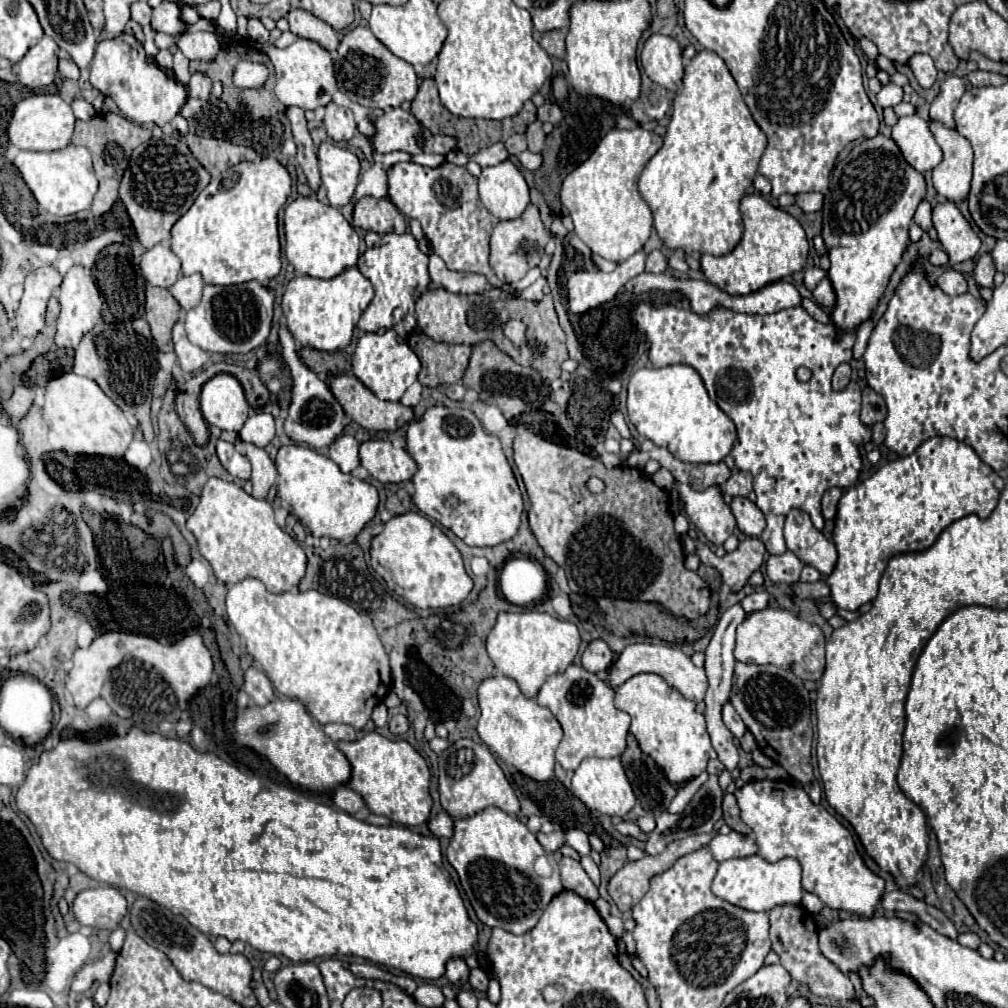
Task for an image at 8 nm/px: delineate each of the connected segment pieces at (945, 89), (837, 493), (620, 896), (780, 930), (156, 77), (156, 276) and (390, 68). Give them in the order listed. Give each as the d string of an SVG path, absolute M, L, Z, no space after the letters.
M949 76L943 84L941 84L941 92L937 94L937 98L931 102L931 120L939 120L943 122L947 128L955 128L953 124L953 112L965 92L965 82L959 76Z
M829 488L829 490L825 490L823 500L821 500L821 510L823 510L823 518L825 520L833 520L835 518L837 502L839 502L841 494L843 494L841 488Z
M711 832L711 834L687 836L687 838L683 838L683 840L671 842L671 844L665 848L663 854L645 856L645 858L641 858L641 860L637 860L637 862L627 862L621 870L617 870L617 874L615 874L615 876L609 880L609 884L607 884L607 892L609 892L611 900L617 904L619 910L623 910L623 912L625 912L625 910L631 910L631 908L645 896L645 892L647 892L647 888L649 888L649 878L651 878L651 876L655 876L655 874L665 872L667 868L671 868L671 864L675 864L677 858L681 858L681 856L685 856L685 854L691 854L691 852L699 850L701 846L707 846L709 840L711 840L711 836L715 836L715 832Z
M781 904L769 912L769 920L771 920L773 952L777 952L781 964L787 968L787 972L793 976L793 980L805 982L815 996L835 998L841 1004L855 1000L855 988L853 988L851 980L839 968L835 968L821 954L821 950L817 946L817 924L815 924L813 914L809 914L803 906Z
M127 32L97 44L95 58L91 62L91 86L97 88L103 96L111 96L121 114L137 124L163 126L179 114L187 100L187 86L177 82L169 70L149 62L143 44Z
M159 242L139 258L139 268L147 282L151 282L153 286L169 288L179 276L181 260L165 242Z
M355 26L349 30L335 52L335 78L339 90L351 100L365 108L397 108L405 100L411 102L417 94L417 74L413 66L395 54L391 54L369 30L369 26Z

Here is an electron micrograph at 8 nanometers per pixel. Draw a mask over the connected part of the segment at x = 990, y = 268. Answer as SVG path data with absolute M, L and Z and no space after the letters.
M981 254L981 258L977 260L977 266L975 266L975 282L977 282L977 286L993 290L995 288L993 276L995 276L995 266L993 266L991 256L989 254Z

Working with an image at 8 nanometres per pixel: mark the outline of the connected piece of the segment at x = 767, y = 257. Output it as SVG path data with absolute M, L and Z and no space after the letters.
M747 194L741 200L741 216L743 216L743 236L733 252L725 256L701 254L699 264L703 276L725 290L727 294L751 294L771 282L777 282L797 270L801 270L807 262L807 236L801 224L785 210L769 204L761 194Z

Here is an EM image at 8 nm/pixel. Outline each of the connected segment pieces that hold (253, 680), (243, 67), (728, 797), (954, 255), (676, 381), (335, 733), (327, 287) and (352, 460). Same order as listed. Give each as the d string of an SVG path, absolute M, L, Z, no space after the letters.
M249 666L245 670L245 684L243 684L243 690L251 696L251 700L259 706L267 704L273 700L275 692L273 692L273 684L271 680L265 676L265 672L261 672L259 668L255 666Z
M239 62L233 74L237 88L259 88L267 80L267 68L255 62Z
M725 793L723 796L723 820L727 826L731 826L735 832L741 834L749 834L751 828L747 824L743 824L743 820L739 818L739 808L737 808L737 800L732 793Z
M939 202L933 208L933 226L943 250L949 254L949 264L977 256L981 242L953 202Z
M685 364L637 370L627 388L627 412L643 438L667 448L683 462L721 462L737 438L731 418L707 396L701 376Z
M325 724L323 730L333 742L339 742L339 740L351 742L351 740L355 740L359 736L359 732L353 726L347 726L347 724Z
M357 266L345 268L343 274L323 280L311 276L295 276L285 286L283 294L283 314L287 318L287 328L299 346L311 346L317 350L339 350L351 342L353 328L361 312L369 306L373 298L373 284L359 272Z
M349 434L335 438L329 446L329 458L341 468L341 472L351 472L359 466L359 442Z

